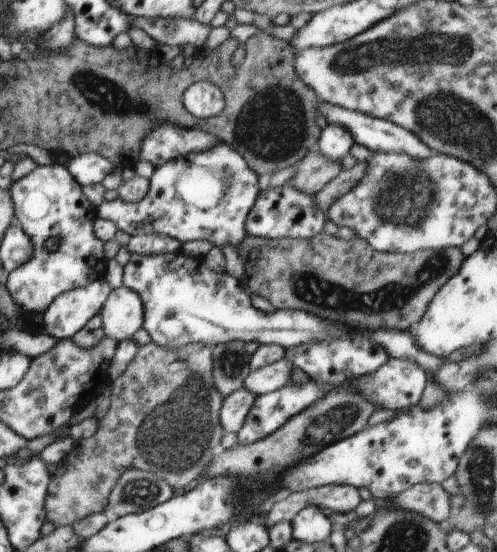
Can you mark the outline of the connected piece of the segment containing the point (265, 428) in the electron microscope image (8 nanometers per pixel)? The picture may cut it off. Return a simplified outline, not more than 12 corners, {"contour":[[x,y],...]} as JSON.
{"contour":[[309,380],[259,395],[237,433],[265,439],[331,387]]}

